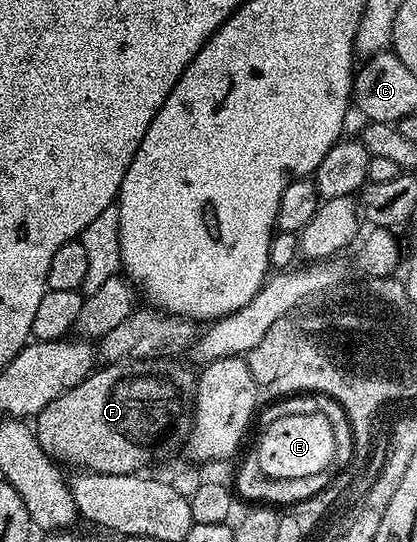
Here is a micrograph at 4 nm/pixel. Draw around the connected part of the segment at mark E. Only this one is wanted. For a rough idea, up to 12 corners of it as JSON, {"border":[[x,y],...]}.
{"border":[[323,414],[266,422],[260,466],[274,478],[304,477],[336,458]]}

